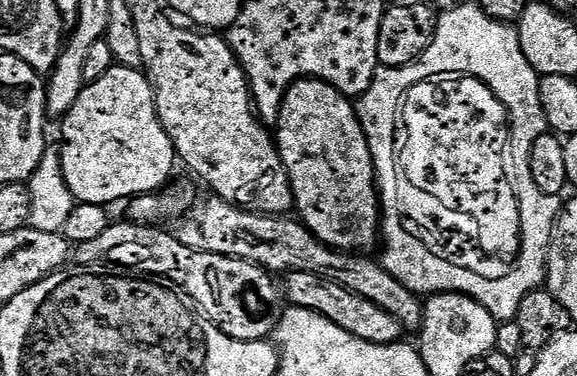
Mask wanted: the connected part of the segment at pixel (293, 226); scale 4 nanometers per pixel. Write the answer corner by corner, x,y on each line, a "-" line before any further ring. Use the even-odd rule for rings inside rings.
209,196
209,199
198,201
188,215
176,223
175,237
179,244
204,254
218,254
228,258
242,258
256,262
270,272
315,272
328,278
331,282
343,284
359,296
367,296
371,304
379,304
395,320
401,322
402,331
420,331
425,319
425,307
422,299
411,288
403,288
391,272
387,272
376,257
366,256
361,252
335,250
325,242
320,242
300,220
276,214
256,214
254,210
243,210
224,202
222,198

